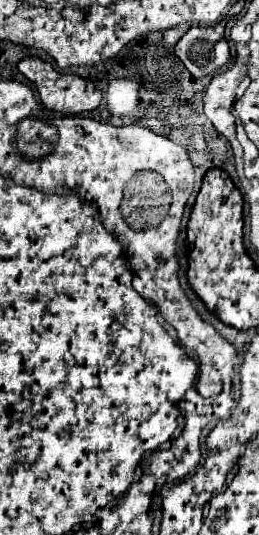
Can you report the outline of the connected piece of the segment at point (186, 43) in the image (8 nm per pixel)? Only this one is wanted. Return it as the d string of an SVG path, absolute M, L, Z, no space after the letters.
M225 22L213 28L193 28L193 34L185 34L177 46L177 58L187 66L195 78L203 78L219 72L229 60L229 44L223 38Z

